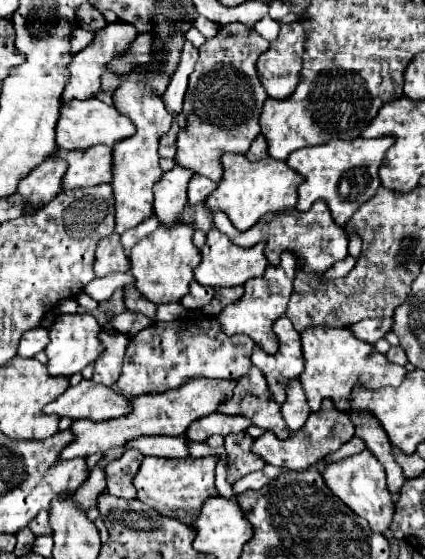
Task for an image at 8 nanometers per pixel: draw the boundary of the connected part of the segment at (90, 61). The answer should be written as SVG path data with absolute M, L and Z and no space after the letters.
M121 20L97 30L93 42L85 50L77 52L69 64L69 82L63 90L63 100L69 102L71 98L93 98L101 90L101 74L107 70L107 62L125 54L129 44L135 40L135 36L137 36L137 28Z

